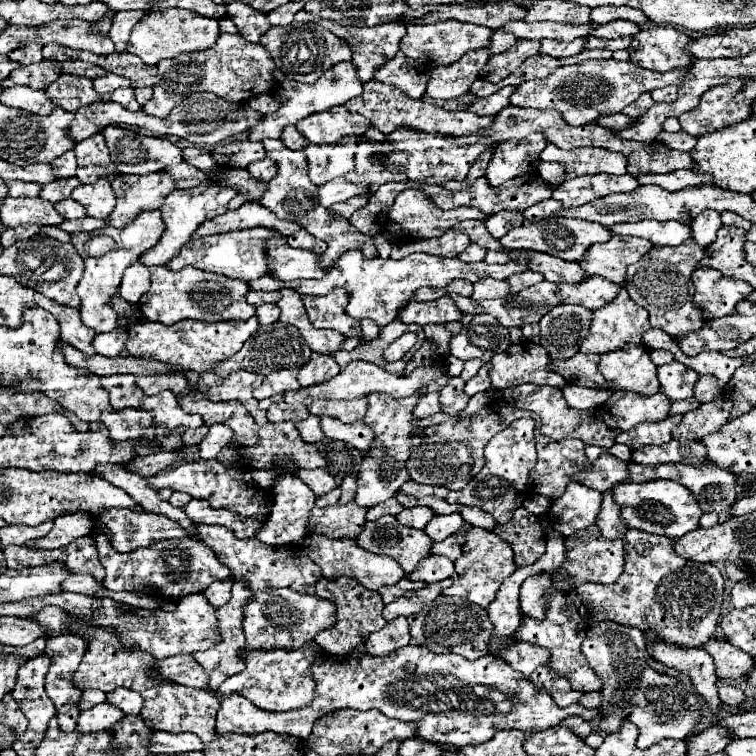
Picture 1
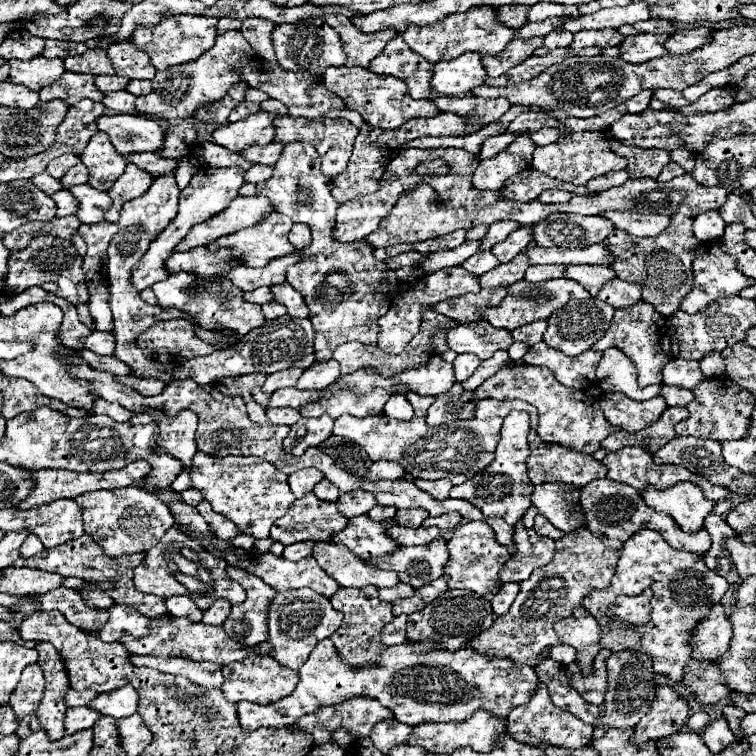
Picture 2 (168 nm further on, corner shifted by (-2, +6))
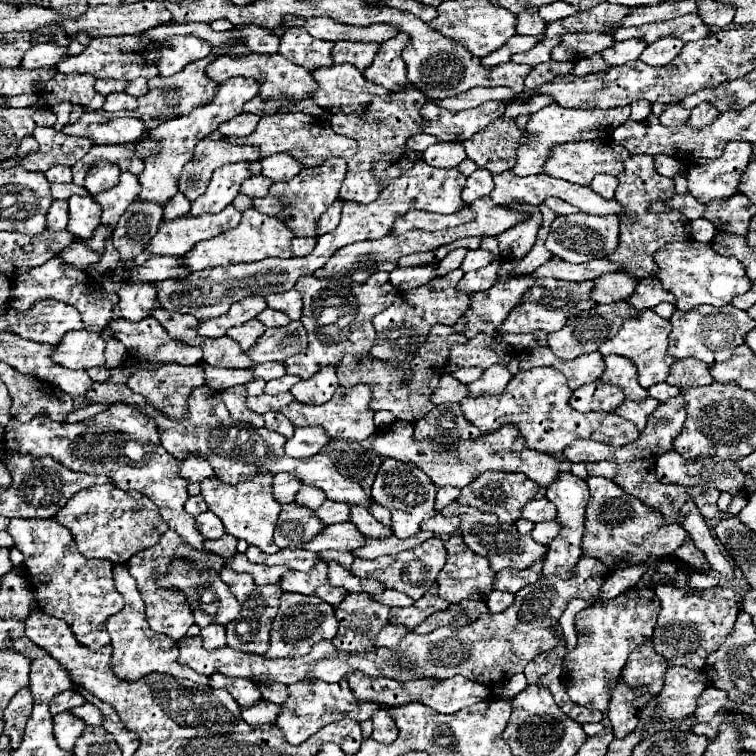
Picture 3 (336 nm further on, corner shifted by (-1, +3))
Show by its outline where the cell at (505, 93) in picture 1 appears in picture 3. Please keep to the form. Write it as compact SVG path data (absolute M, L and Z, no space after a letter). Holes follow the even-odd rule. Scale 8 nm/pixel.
M429 100L421 108L421 116L431 122L425 128L425 132L437 136L439 140L449 140L449 142L469 140L475 132L487 128L491 120L497 120L499 116L503 116L503 112L505 112L503 102L487 102L471 110L451 112L451 110L439 108L435 102Z

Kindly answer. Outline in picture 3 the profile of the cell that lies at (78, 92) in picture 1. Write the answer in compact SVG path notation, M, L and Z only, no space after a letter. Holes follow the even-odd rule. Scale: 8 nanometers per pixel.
M57 72L45 86L43 98L47 106L55 106L59 102L81 104L89 110L99 110L105 102L105 96L95 92L95 78L87 74L61 74Z

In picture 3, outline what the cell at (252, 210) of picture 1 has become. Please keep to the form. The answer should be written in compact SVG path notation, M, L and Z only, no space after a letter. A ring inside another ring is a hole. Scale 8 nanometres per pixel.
M229 204L223 212L203 214L197 218L181 216L171 222L161 222L159 232L147 244L147 250L163 256L185 256L197 242L209 240L239 224L241 212Z

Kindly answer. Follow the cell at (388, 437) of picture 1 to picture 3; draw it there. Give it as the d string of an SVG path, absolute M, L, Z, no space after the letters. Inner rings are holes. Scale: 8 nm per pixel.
M325 500L321 508L315 510L315 514L329 526L337 522L349 522L351 520L351 506L347 502L335 502L335 500Z

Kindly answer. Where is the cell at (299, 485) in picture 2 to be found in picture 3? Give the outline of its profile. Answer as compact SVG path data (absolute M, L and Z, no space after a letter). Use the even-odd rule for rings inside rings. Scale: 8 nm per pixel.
M279 472L275 474L273 478L273 492L275 492L275 498L283 504L289 504L289 502L295 502L295 496L299 492L299 488L303 486L303 482L287 472Z

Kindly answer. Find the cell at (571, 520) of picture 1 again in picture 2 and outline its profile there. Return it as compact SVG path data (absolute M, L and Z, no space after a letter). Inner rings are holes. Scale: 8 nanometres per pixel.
M556 483L534 485L530 501L540 515L544 515L554 527L562 529L564 533L584 525L582 507L570 505L580 501L580 489L572 485L556 485Z

